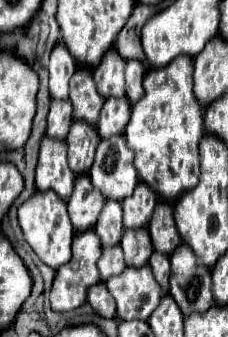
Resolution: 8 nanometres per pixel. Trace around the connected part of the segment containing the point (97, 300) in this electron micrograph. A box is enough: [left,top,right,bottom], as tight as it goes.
[86,282,116,318]

